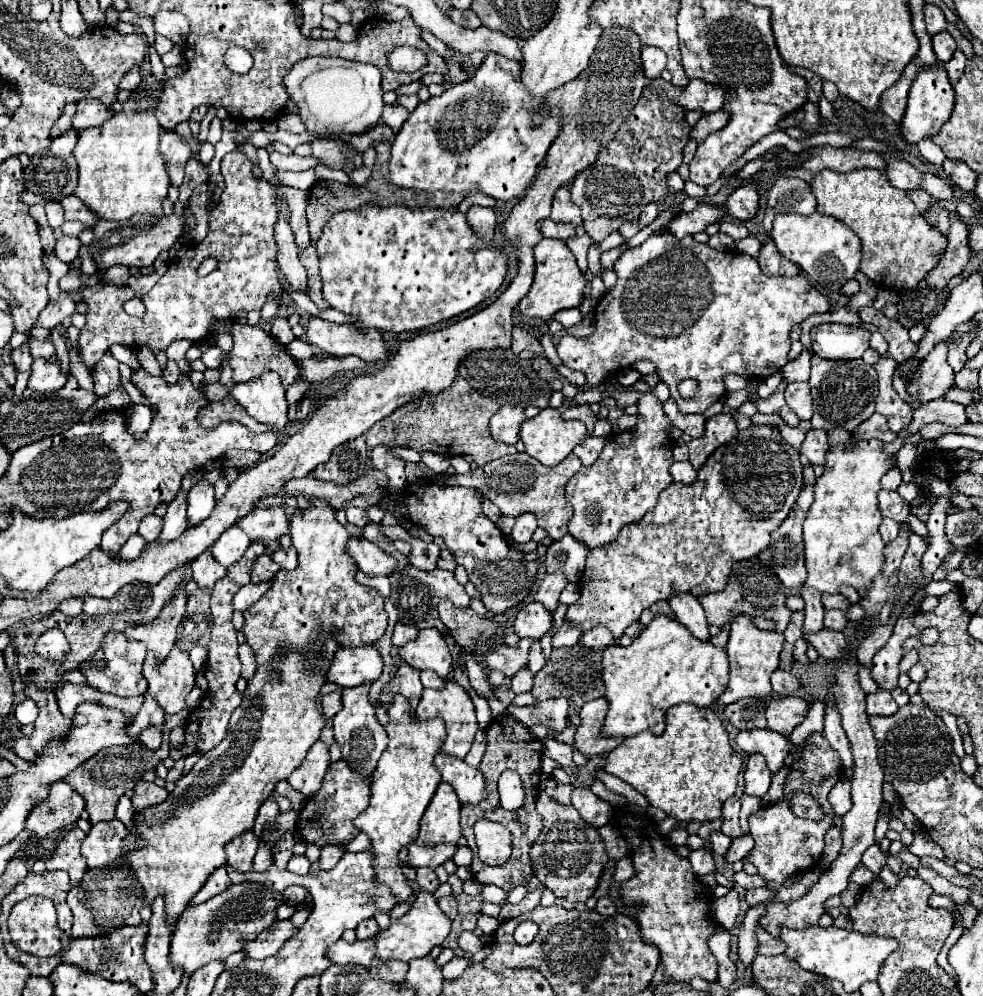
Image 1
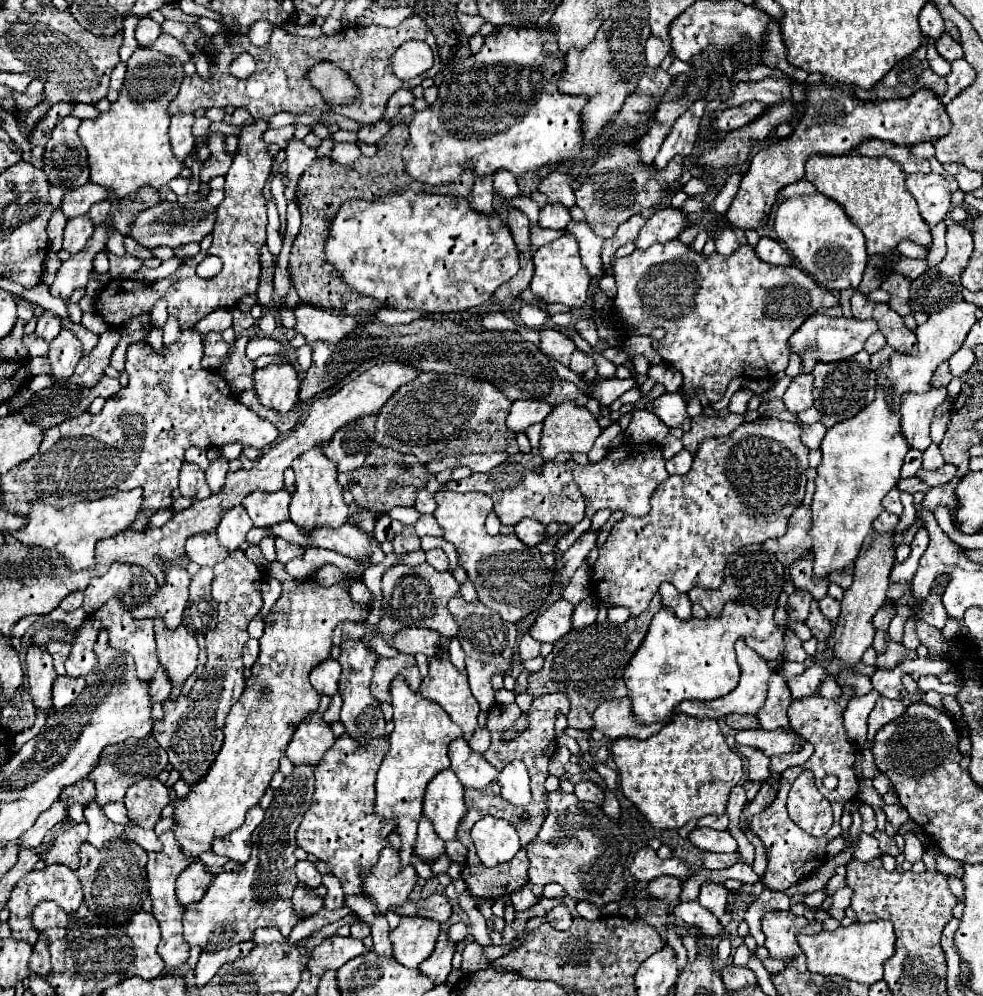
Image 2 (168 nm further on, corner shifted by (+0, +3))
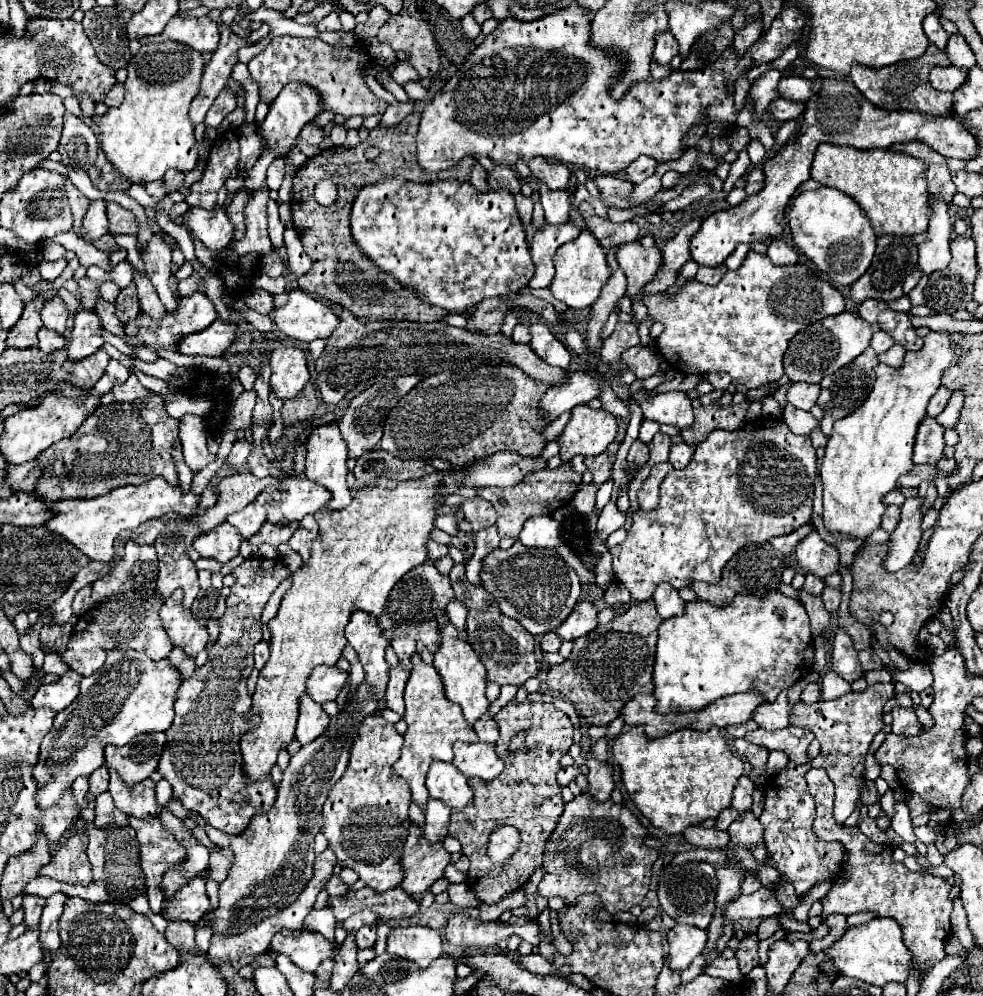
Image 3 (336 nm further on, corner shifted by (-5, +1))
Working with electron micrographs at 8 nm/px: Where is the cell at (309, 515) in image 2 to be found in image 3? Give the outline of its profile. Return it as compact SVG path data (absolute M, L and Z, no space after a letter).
M328 424L328 426L316 426L312 434L308 436L308 458L306 458L306 476L308 480L326 486L332 492L332 502L326 504L330 510L340 510L352 502L350 490L346 486L346 458L348 458L348 446L340 436L338 424Z

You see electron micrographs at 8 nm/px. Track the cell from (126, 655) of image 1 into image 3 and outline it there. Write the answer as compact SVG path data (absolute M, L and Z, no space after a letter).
M158 590L154 592L116 592L108 596L104 602L92 606L76 624L76 630L72 632L72 638L68 642L68 648L64 652L64 662L76 670L82 676L90 676L98 670L98 660L104 662L106 652L110 648L118 650L138 650L144 652L152 660L168 658L170 650L174 648L162 622L158 616L158 610L162 606L162 596Z

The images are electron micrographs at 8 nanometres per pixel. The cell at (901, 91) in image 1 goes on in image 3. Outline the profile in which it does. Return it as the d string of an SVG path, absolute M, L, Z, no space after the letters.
M928 46L926 54L914 60L896 62L884 68L868 68L862 64L854 64L850 68L850 78L854 86L862 92L862 96L882 110L916 110L928 116L952 116L952 92L934 90L928 82L930 70L936 66L950 66L950 60L944 50L936 46Z

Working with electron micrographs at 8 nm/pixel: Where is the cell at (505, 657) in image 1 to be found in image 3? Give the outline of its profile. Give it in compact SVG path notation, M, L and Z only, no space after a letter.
M548 632L542 636L542 642L540 642L542 652L558 652L560 646L562 646L562 638L558 638L556 632Z

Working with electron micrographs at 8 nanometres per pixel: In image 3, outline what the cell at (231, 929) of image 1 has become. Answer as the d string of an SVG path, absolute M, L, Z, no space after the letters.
M366 680L360 682L356 692L346 698L346 704L340 708L340 712L330 718L328 730L310 744L304 744L290 758L290 764L284 770L282 782L278 786L278 798L274 806L268 812L256 814L244 832L220 832L208 826L204 818L200 820L196 812L192 812L196 826L204 828L214 844L234 852L232 870L220 884L220 906L204 920L212 922L214 932L240 934L262 918L278 914L278 910L282 910L292 898L296 898L296 894L300 894L308 878L312 878L314 836L322 826L322 804L326 802L330 788L340 780L348 766L350 748L358 736L358 728L362 726L364 718L374 716L378 710L378 696Z

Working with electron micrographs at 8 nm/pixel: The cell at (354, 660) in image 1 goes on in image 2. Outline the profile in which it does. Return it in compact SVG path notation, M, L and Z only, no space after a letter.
M327 658L323 660L315 670L311 670L311 684L321 692L321 694L327 694L327 696L335 696L337 690L339 690L339 680L341 680L341 664L333 658Z

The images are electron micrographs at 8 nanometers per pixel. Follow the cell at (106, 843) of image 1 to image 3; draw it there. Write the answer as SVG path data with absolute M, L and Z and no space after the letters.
M104 792L96 798L96 826L108 826L108 824L128 824L128 816L120 812L110 796L110 792Z

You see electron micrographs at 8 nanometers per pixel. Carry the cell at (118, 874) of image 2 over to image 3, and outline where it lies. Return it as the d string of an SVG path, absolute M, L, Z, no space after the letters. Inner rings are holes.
M88 824L88 860L92 864L92 874L94 880L102 880L106 882L108 892L118 898L118 904L124 904L124 900L134 898L138 894L142 894L146 890L146 882L144 882L144 872L140 870L140 850L138 850L138 842L136 842L136 834L130 826L106 826L106 828L98 828L94 824ZM126 838L134 838L134 846L126 846L126 854L124 854L124 842Z

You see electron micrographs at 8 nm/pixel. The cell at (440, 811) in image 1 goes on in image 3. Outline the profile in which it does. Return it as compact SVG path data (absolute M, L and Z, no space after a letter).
M434 760L428 770L426 788L432 798L442 800L452 810L462 810L470 798L472 788L468 786L468 778L456 770L454 764Z

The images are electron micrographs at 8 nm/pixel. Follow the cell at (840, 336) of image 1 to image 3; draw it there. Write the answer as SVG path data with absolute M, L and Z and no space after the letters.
M848 310L842 314L836 314L836 316L822 318L814 324L810 324L808 328L800 330L792 338L792 342L784 354L784 372L790 378L790 382L820 384L820 380L824 376L834 374L842 366L852 362L856 356L860 356L870 346L872 334L878 330L880 330L878 324L870 324L870 322L862 320L860 316L856 316L854 312L848 312Z

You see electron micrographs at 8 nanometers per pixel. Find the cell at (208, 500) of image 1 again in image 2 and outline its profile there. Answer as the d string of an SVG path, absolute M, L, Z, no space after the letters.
M219 458L215 460L207 470L205 470L205 480L207 480L207 486L211 488L211 494L217 494L221 492L223 484L225 484L225 474L229 470L229 464L225 458Z

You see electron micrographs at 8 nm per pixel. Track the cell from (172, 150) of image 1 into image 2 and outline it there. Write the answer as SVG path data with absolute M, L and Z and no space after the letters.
M193 114L187 116L173 116L169 126L169 140L175 158L187 158L195 148L195 136L191 134Z

